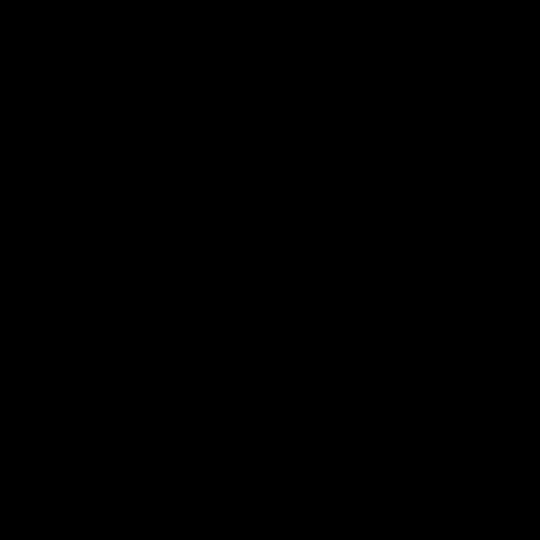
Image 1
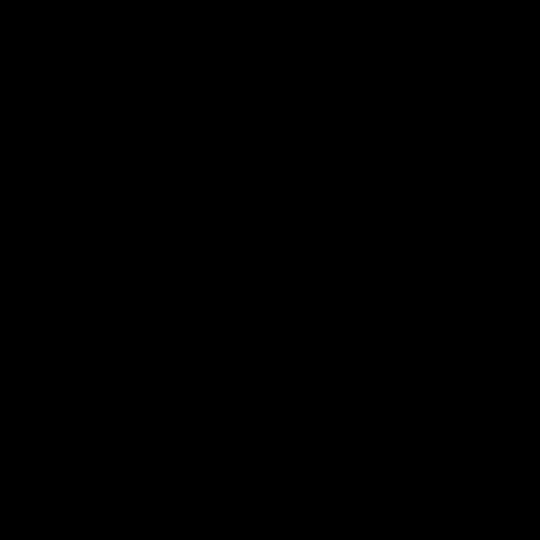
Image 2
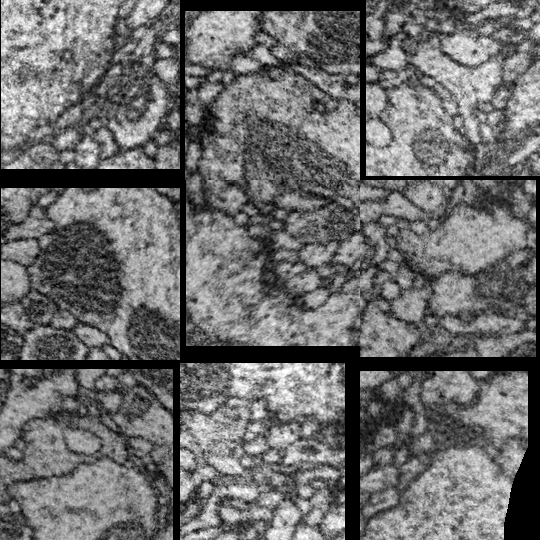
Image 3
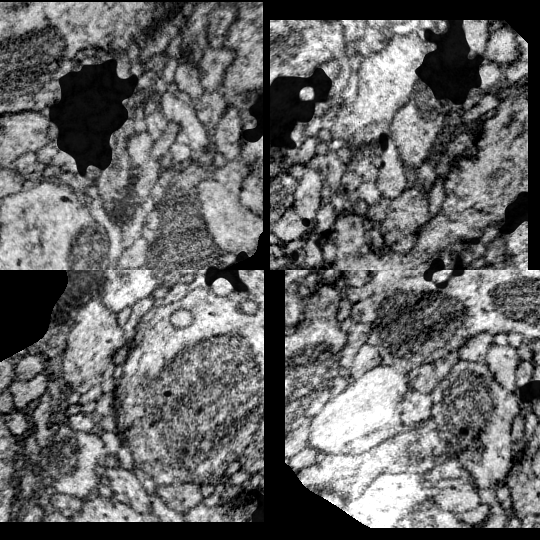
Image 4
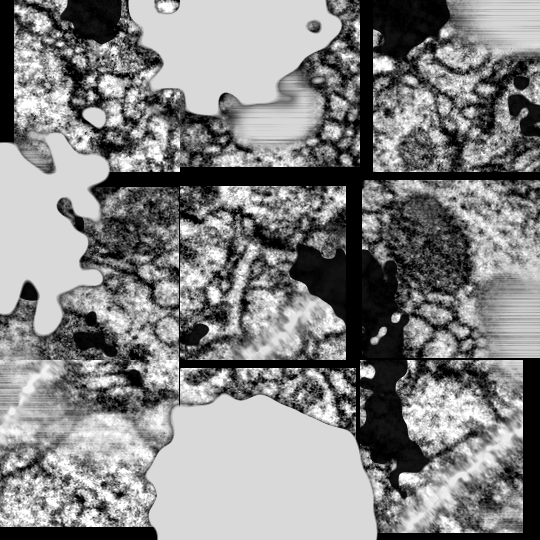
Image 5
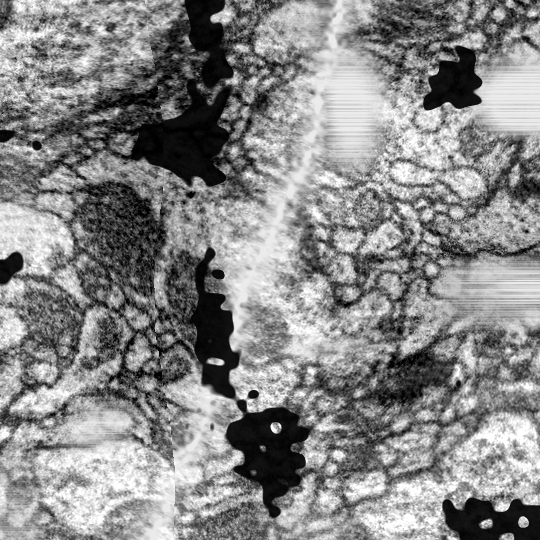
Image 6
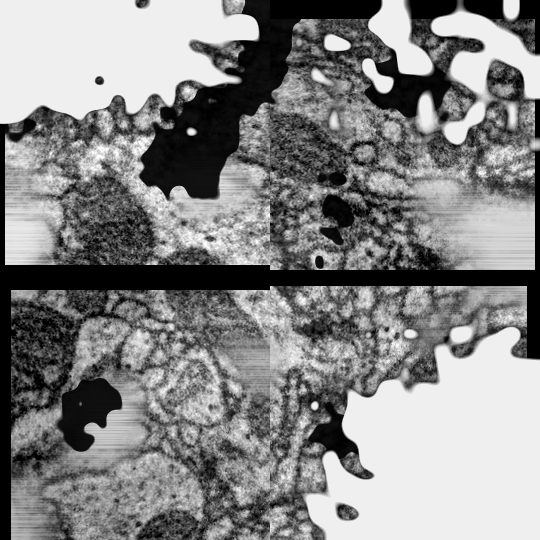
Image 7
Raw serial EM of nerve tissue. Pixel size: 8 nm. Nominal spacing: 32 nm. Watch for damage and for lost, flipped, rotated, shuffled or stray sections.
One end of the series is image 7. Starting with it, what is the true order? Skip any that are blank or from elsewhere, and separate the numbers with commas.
7, 5, 6, 3, 4

